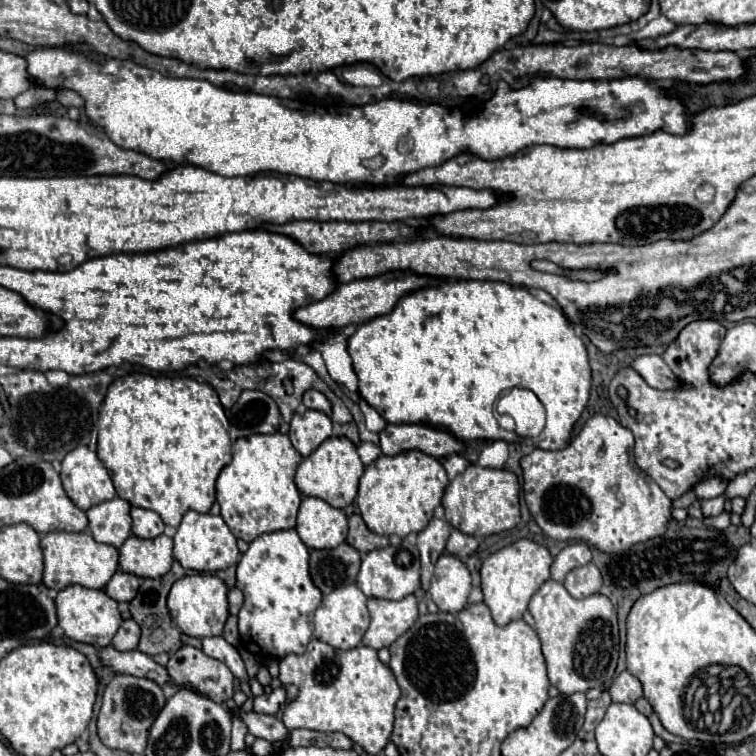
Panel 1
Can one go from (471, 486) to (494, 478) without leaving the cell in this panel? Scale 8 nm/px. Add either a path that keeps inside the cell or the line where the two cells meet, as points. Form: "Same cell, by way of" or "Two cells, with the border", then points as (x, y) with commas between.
Same cell, by way of (493, 475)

